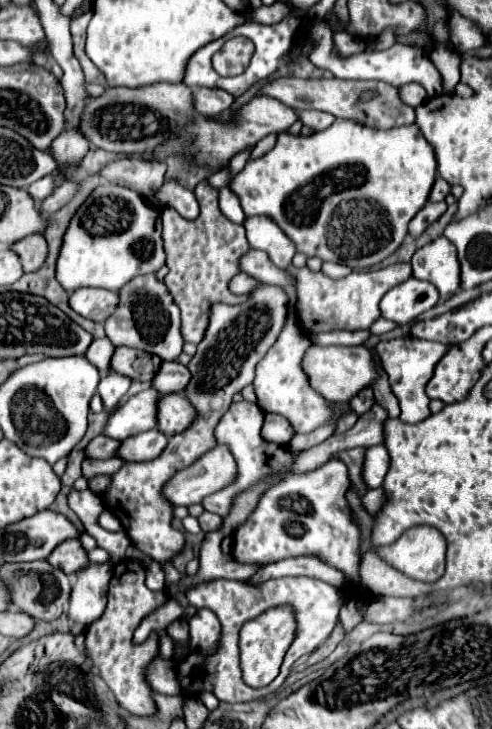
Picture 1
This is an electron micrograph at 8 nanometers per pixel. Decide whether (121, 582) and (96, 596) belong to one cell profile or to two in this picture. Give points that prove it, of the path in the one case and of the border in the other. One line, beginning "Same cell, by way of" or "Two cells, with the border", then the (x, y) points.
Two cells, with the border (85, 628), (88, 628), (94, 621), (97, 621), (106, 610), (113, 564)

